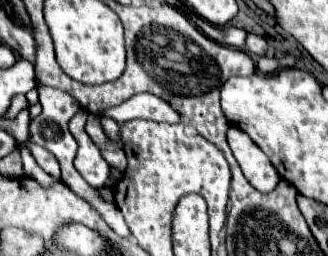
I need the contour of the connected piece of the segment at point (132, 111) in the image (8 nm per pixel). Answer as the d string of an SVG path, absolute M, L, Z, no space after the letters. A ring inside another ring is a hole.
M135 94L133 98L129 98L129 102L109 108L103 114L115 118L119 124L133 118L145 118L155 122L179 122L179 114L163 98L153 94Z

